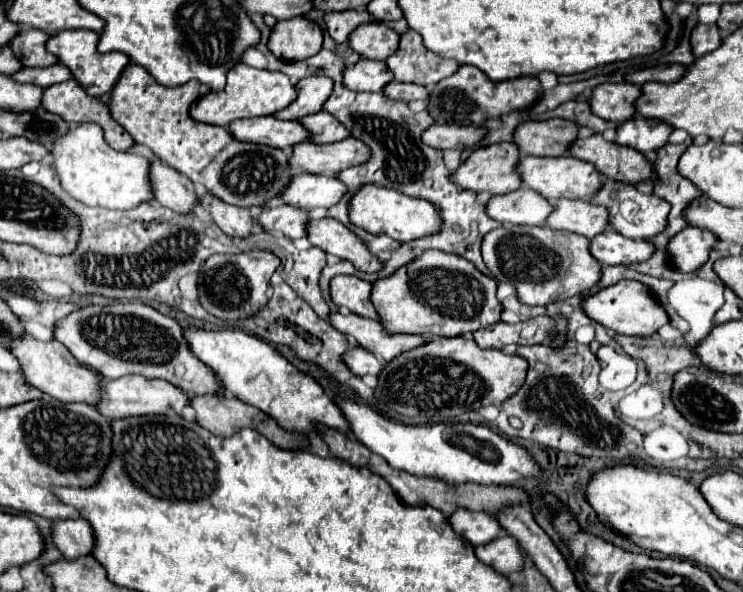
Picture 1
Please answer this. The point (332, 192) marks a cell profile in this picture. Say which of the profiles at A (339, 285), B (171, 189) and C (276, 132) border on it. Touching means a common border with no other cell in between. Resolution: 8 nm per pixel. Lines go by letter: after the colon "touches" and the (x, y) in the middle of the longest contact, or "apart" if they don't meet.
A: apart
B: apart
C: apart

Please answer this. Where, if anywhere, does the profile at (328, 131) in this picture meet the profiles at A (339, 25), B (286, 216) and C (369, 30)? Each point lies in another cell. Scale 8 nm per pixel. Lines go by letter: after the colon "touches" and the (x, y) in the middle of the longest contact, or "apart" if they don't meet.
A: apart
B: apart
C: apart

